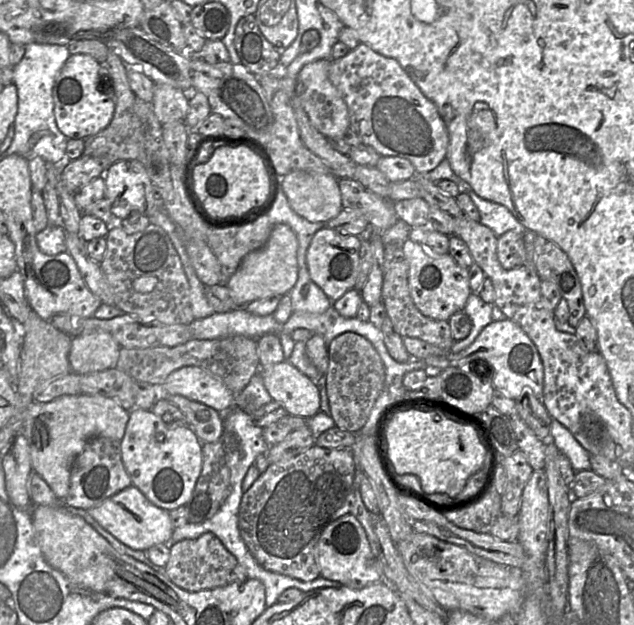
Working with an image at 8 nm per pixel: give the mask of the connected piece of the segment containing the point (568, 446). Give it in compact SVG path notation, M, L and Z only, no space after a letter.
M552 419L550 425L550 440L556 445L560 453L564 454L570 460L575 472L591 469L590 453L556 419Z

